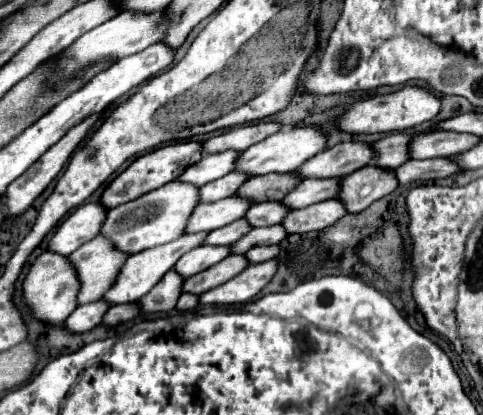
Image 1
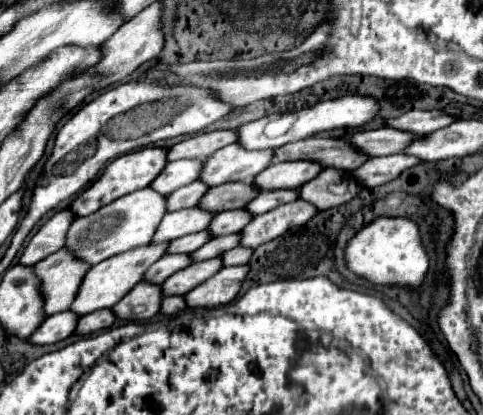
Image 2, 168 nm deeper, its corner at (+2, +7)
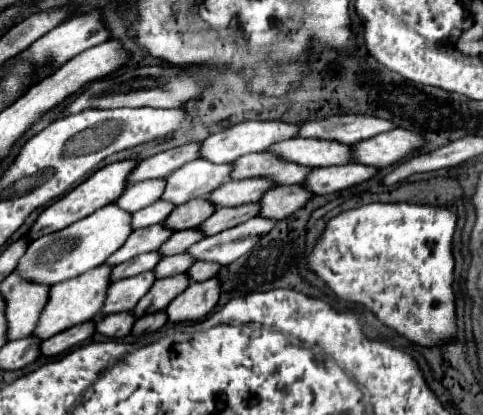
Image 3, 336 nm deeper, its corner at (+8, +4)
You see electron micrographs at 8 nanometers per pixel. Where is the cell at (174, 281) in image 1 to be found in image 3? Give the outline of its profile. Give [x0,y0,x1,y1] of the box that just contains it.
[96,312,136,338]

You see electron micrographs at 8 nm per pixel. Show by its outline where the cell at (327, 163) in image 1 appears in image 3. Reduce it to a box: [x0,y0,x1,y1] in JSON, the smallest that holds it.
[210,178,276,206]

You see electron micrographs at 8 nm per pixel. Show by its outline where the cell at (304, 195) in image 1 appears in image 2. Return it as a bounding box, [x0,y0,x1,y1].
[246,189,298,217]

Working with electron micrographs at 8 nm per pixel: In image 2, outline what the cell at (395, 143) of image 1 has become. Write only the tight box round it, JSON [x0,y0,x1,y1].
[274,137,368,171]

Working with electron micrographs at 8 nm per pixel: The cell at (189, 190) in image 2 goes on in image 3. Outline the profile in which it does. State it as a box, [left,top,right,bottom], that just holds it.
[132,200,176,228]

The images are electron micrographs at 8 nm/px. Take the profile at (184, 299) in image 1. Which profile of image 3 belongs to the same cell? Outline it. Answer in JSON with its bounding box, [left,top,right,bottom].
[132,310,168,334]

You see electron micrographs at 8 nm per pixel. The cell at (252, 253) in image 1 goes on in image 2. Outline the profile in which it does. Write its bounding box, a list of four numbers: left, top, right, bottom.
[222,247,252,267]

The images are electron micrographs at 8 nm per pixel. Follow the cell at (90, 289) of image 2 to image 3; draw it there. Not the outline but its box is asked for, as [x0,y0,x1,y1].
[34,264,114,340]

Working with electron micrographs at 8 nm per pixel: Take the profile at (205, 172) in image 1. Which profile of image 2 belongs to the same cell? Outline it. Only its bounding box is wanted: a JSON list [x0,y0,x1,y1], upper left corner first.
[150,159,202,195]

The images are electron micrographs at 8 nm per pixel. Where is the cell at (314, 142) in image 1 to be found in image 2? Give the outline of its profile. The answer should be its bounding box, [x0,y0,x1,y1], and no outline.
[198,143,272,187]

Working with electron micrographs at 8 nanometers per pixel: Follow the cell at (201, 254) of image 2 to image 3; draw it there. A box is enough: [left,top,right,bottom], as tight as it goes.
[154,252,196,278]

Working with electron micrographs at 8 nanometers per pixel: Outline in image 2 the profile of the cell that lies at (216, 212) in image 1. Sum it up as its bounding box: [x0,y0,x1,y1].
[152,207,214,243]

